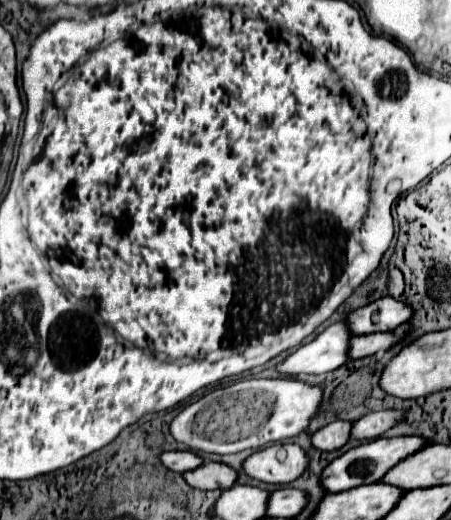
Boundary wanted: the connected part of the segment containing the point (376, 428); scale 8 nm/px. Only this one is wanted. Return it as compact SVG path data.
M399 411L369 413L369 415L361 417L359 421L355 421L351 425L351 439L353 441L359 441L359 439L377 439L379 435L383 435L399 419L401 419Z

